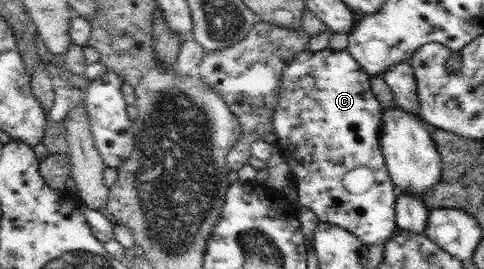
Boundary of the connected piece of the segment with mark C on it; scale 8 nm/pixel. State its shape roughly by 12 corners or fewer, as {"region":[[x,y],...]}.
{"region":[[349,52],[281,78],[298,200],[367,246],[398,230],[383,108]]}

